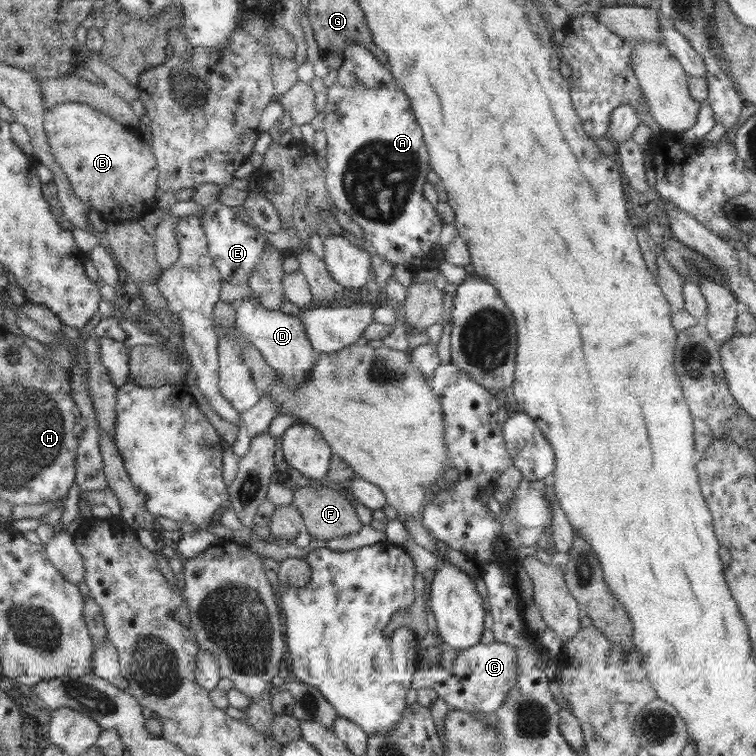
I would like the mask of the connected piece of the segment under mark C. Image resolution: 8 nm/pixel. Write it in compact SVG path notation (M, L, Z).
M494 642L456 651L457 657L449 670L442 667L423 668L415 676L412 688L432 688L453 710L464 710L481 717L499 710L506 702L510 690L518 684L518 652L515 647Z

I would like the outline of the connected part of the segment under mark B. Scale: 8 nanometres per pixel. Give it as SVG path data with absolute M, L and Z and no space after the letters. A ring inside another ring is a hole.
M71 100L47 109L44 125L46 126L46 133L48 136L48 143L50 144L50 148L54 152L54 156L58 160L59 164L63 167L63 170L67 173L71 184L73 185L74 191L85 204L90 204L90 210L94 210L95 212L99 213L103 220L105 218L115 218L115 220L129 220L129 222L133 222L133 220L141 220L141 218L143 218L147 212L158 206L158 200L156 198L156 193L159 189L158 178L160 175L158 160L154 156L152 146L146 144L145 140L143 139L141 131L138 131L131 126L125 126L123 123L120 123L114 118L111 118L110 115L105 114L102 110L89 106L87 103L75 102Z

